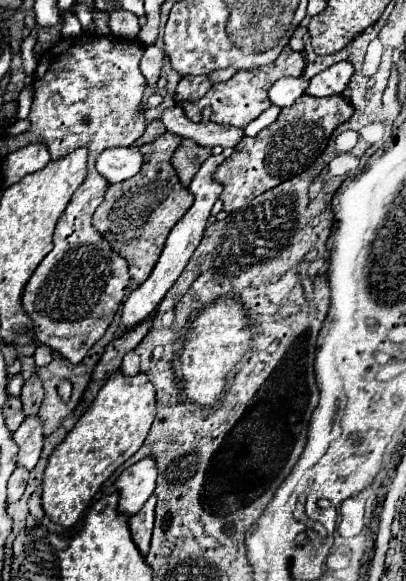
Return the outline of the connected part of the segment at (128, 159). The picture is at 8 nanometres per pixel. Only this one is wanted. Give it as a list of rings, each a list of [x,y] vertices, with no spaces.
[[[128,146],[128,148],[108,148],[96,158],[96,170],[110,182],[124,182],[132,176],[136,176],[142,168],[144,154],[140,152],[140,146]]]

